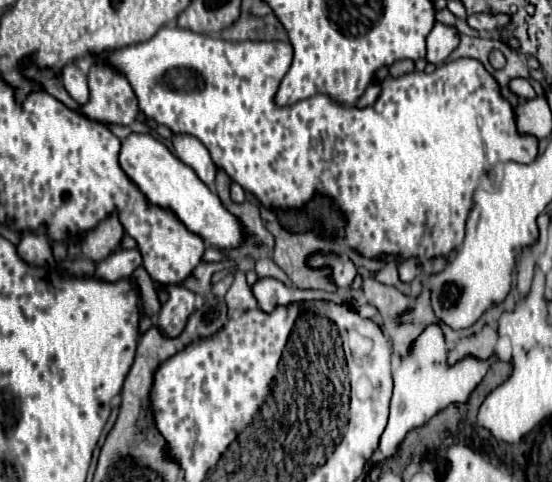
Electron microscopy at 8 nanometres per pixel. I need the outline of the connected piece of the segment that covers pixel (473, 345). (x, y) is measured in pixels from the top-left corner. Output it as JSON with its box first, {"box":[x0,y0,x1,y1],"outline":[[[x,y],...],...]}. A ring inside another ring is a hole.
{"box":[449,326,497,364],"outline":[[[483,326],[477,334],[461,338],[455,348],[449,352],[449,364],[465,358],[465,356],[475,356],[475,358],[491,358],[497,342],[497,330],[493,326]]]}

